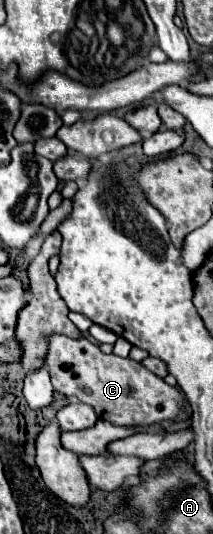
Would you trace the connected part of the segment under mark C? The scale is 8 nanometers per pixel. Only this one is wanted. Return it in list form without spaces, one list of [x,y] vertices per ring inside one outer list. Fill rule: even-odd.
[[[52,336],[46,360],[56,392],[64,394],[70,402],[90,404],[98,418],[112,424],[140,428],[174,420],[184,410],[186,398],[180,388],[166,384],[132,358],[104,354],[100,346],[88,338],[72,340],[68,336]]]

